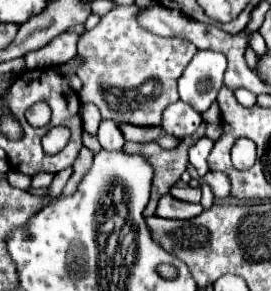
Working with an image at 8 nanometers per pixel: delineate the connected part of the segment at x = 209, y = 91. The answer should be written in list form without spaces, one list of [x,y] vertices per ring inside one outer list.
[[[197,51],[193,61],[179,77],[179,97],[195,111],[203,113],[215,101],[223,83],[227,59],[217,51]]]

